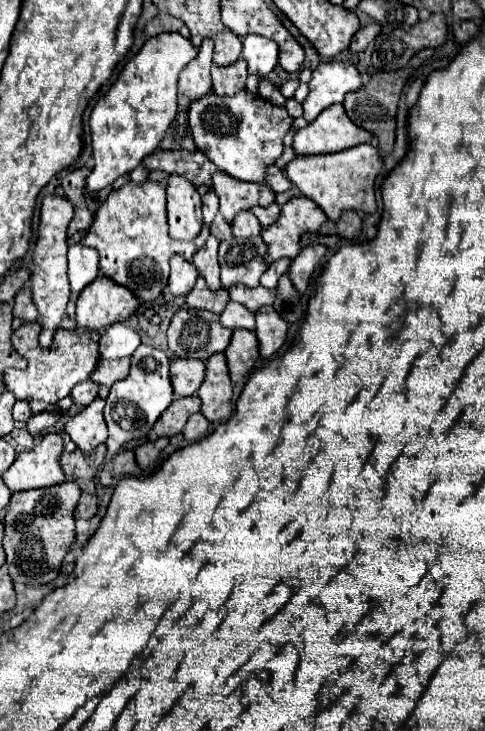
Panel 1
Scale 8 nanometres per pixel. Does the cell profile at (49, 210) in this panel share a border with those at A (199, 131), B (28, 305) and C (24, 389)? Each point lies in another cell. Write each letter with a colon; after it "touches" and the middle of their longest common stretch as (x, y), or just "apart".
A: apart
B: touches (33, 300)
C: touches (39, 335)

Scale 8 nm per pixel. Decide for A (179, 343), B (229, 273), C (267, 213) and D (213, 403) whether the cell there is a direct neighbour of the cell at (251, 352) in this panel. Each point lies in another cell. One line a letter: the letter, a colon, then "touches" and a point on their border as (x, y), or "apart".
A: touches (229, 341)
B: apart
C: apart
D: touches (228, 368)

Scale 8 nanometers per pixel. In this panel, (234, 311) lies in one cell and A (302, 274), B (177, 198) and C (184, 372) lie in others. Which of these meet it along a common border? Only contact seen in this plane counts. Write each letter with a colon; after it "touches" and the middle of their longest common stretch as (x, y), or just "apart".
A: apart
B: apart
C: apart

